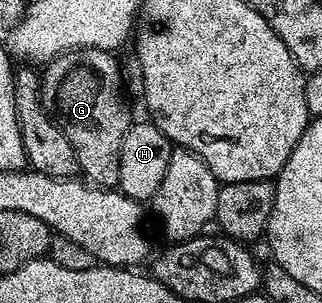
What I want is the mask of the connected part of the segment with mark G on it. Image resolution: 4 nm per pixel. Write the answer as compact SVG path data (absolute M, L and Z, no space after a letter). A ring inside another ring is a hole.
M79 47L77 51L57 55L45 64L41 72L42 104L78 154L79 172L91 184L107 189L117 188L120 181L120 141L132 122L132 116L122 104L122 71L114 58L111 52L102 51L99 47Z

